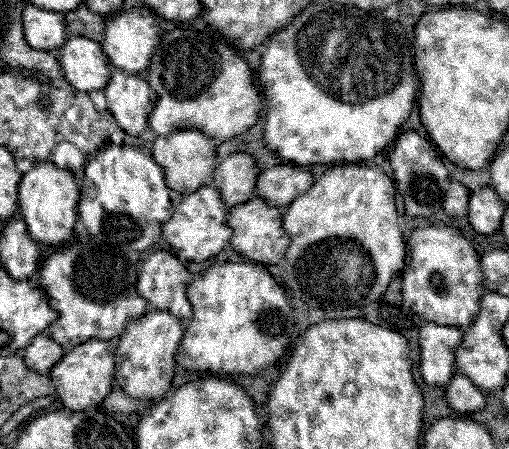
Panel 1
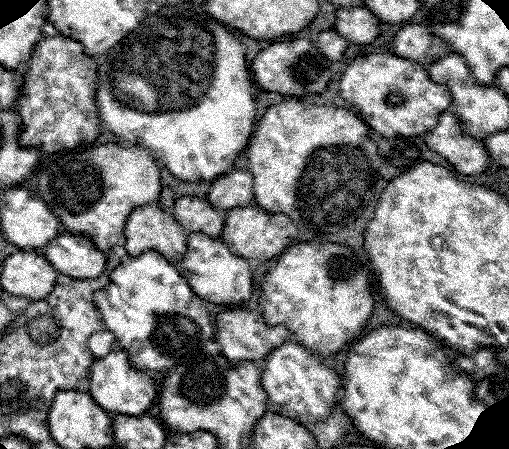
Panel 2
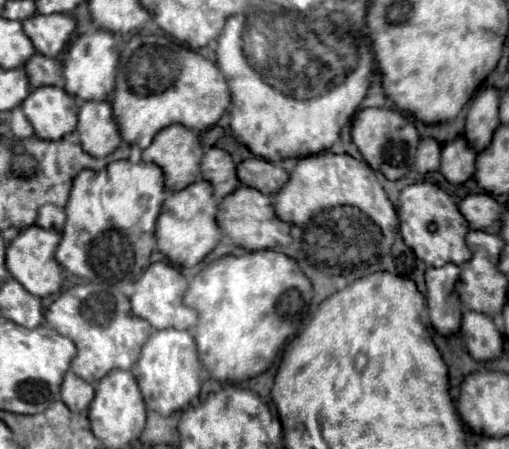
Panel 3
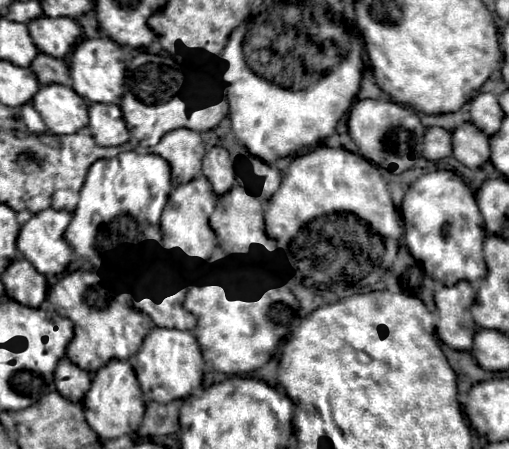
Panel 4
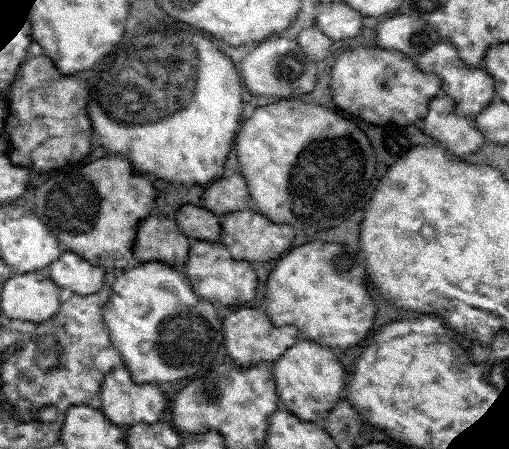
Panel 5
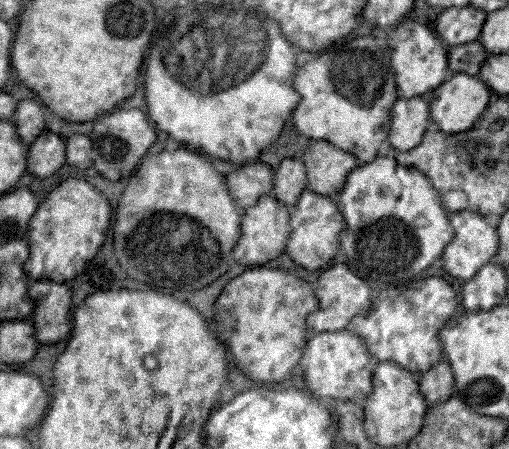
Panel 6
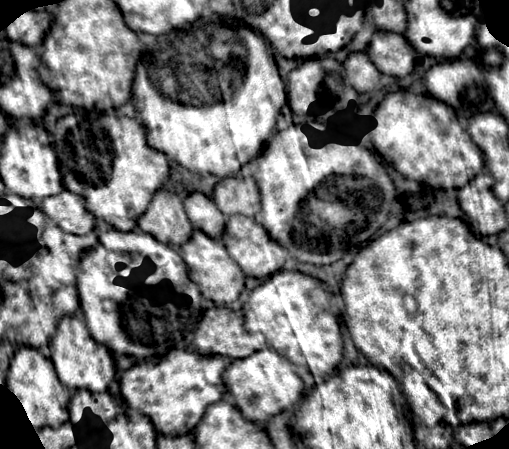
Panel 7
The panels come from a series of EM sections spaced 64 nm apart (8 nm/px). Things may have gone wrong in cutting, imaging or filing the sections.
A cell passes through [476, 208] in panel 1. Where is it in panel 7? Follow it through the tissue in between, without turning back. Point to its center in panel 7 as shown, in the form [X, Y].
[391, 52]

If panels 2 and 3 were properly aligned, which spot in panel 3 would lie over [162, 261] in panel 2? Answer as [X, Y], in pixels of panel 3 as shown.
[158, 183]

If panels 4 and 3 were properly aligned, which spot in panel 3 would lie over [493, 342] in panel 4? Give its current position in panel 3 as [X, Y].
[480, 323]

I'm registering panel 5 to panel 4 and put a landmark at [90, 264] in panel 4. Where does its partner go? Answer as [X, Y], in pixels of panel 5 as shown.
[181, 376]

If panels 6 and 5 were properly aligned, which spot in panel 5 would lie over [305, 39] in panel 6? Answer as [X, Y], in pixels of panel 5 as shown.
[81, 142]

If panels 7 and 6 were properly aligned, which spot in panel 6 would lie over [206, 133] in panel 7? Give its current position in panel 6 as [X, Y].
[244, 113]

